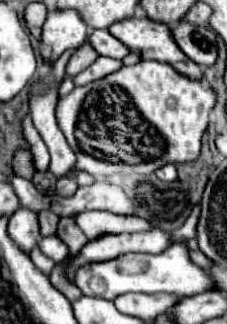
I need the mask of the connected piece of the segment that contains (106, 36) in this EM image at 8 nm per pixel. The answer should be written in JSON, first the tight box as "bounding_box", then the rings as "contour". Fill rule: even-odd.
{"bounding_box":[89,30,129,58],"contour":[[[93,30],[89,36],[89,44],[95,46],[95,52],[99,56],[109,56],[109,58],[123,58],[129,54],[129,48],[125,48],[117,38],[113,38],[107,30]]]}

